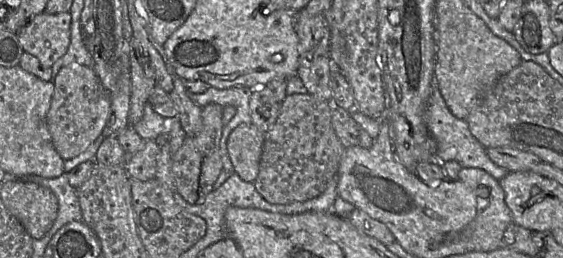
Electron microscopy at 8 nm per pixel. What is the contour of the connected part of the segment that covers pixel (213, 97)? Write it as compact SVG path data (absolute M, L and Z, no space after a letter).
M209 87L204 93L190 93L187 95L200 107L209 103L217 103L222 107L232 105L236 108L236 114L228 124L223 126L220 139L220 154L223 162L223 170L233 171L233 164L228 154L227 141L230 133L241 124L251 123L250 98L253 89L248 87L231 87L227 89L218 89Z

